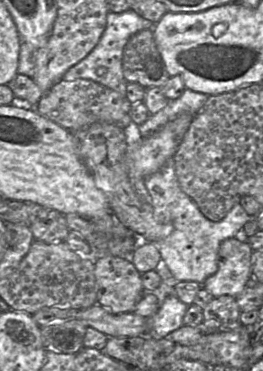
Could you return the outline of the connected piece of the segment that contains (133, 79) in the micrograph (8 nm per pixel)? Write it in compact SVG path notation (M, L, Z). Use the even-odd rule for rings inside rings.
M153 29L141 30L130 37L123 51L122 72L128 83L138 83L144 88L161 88L168 81L170 76L157 49Z

